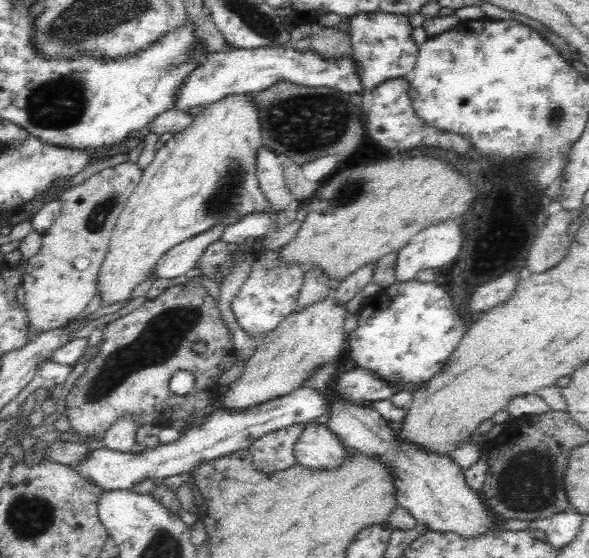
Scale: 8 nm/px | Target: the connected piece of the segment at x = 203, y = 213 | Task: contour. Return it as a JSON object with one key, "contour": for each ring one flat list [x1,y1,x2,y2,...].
{"contour":[[249,94,227,96,206,105,202,114,194,117,190,128,173,136,160,150,151,152,154,160,142,169,138,187,120,212,108,240,108,253,98,270,96,294,100,297,100,307,123,302,132,296,133,289,152,276,156,264,168,250,208,230,216,222,231,225,252,213,268,211,278,214,271,210,257,180,255,161,259,147,264,144,258,110]]}

